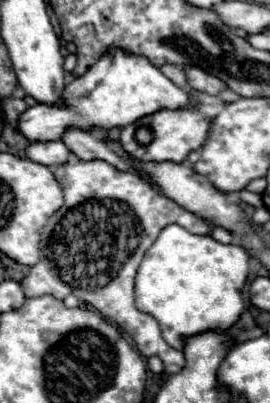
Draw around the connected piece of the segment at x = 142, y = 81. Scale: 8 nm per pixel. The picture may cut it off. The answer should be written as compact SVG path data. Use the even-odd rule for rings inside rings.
M108 46L108 50L82 76L76 76L72 84L66 86L62 106L28 106L20 114L16 130L28 142L48 142L60 140L68 126L86 132L92 128L124 128L150 112L158 112L158 108L182 108L182 104L192 104L186 90L166 78L146 56L132 54L118 46Z

